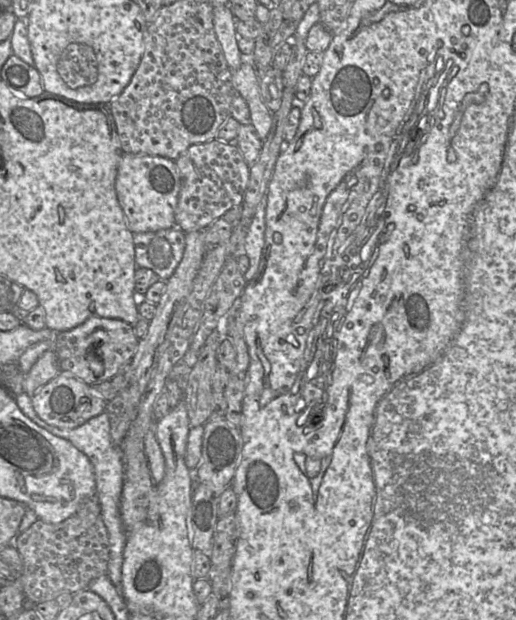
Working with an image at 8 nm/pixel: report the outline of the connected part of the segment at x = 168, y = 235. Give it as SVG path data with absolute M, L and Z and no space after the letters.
M178 226L156 232L134 233L135 263L137 267L148 268L155 272L160 280L167 281L182 260L185 249L185 232Z

